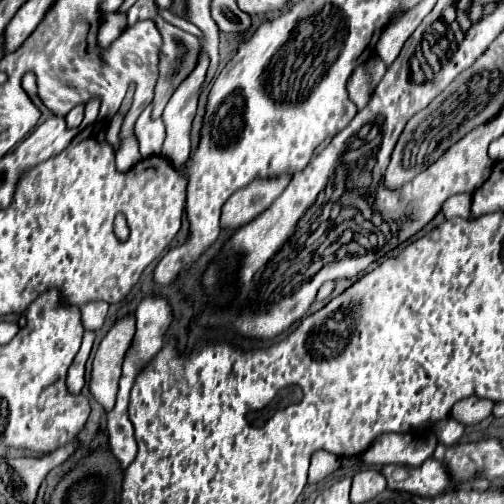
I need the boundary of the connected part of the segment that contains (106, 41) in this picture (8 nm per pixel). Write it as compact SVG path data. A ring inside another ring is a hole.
M113 12L113 14L105 14L105 18L101 20L101 26L99 26L99 34L97 34L97 44L103 48L109 48L111 42L127 28L127 16L125 14L119 14L119 12Z

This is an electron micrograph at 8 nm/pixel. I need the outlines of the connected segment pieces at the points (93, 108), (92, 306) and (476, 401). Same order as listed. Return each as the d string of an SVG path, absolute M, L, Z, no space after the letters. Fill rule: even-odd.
M89 100L87 104L85 104L85 116L83 116L83 122L79 124L79 130L83 130L85 126L89 126L89 124L93 124L95 120L97 120L97 114L99 114L99 100Z
M89 302L81 306L83 314L83 326L85 330L97 330L103 326L103 318L107 314L107 304L105 302Z
M465 398L457 402L457 406L453 406L451 418L455 418L461 424L477 424L485 420L491 414L491 410L493 410L491 402L485 402L481 398Z

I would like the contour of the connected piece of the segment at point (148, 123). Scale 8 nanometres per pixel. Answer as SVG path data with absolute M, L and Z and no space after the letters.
M149 105L139 114L139 118L133 126L133 132L141 144L141 156L143 158L159 154L161 144L165 140L165 124L163 124L163 120L151 120L149 118L151 112L152 105Z

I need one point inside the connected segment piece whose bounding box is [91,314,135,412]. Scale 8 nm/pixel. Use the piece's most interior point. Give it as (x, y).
(107, 365)

